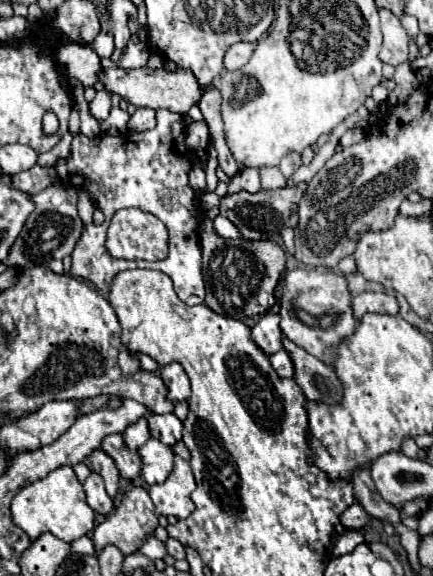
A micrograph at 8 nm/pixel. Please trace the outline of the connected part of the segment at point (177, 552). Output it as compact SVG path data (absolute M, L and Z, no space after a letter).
M167 539L167 543L165 543L165 547L167 547L167 553L173 557L173 559L185 559L185 547L177 541L177 539Z

